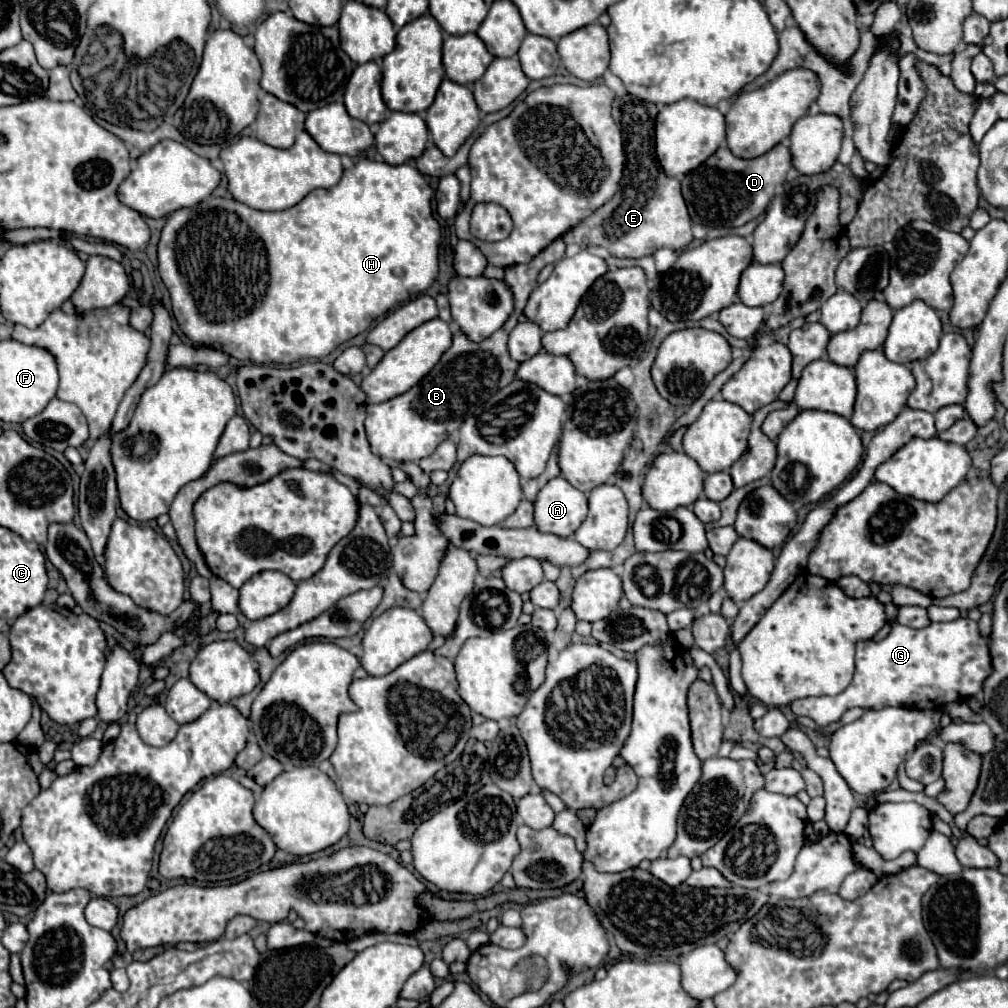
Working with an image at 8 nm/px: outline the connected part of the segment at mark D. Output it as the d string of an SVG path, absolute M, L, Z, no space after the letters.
M775 145L761 157L741 159L727 147L717 149L705 163L681 179L683 197L689 207L693 223L707 227L741 227L747 221L761 215L775 197L777 185L785 183L785 175L791 169L791 151L785 145Z

